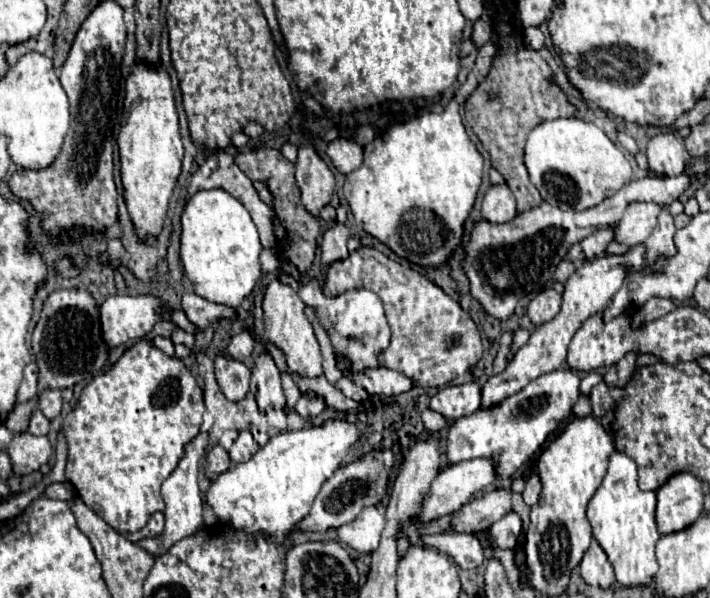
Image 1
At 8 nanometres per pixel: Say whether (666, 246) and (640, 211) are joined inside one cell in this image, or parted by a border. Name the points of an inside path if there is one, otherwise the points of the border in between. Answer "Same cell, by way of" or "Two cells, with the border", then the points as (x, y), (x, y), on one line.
Two cells, with the border (644, 243), (648, 239), (648, 236), (650, 236), (650, 234), (654, 231), (654, 228), (656, 227), (659, 211), (661, 210), (661, 205)

